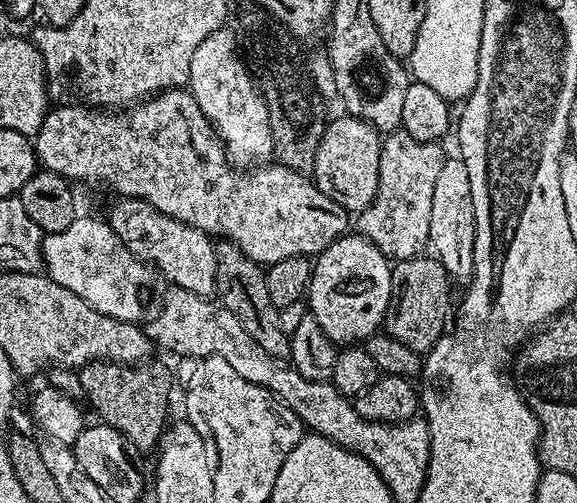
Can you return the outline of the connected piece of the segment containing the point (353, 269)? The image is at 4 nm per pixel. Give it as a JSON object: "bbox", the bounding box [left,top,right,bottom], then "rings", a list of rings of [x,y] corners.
{"bbox":[305,232,392,344],"rings":[[[348,232],[325,248],[314,259],[311,282],[307,286],[305,302],[311,305],[310,317],[325,328],[325,336],[336,344],[359,344],[371,337],[384,325],[391,299],[392,263],[373,243],[358,232]]]}

